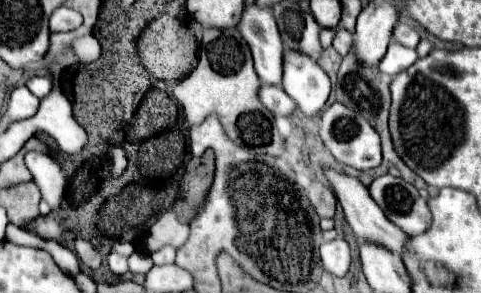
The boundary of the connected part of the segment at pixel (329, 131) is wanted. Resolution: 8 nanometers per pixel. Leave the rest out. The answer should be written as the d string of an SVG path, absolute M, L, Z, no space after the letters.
M333 103L329 109L321 115L321 131L319 131L323 143L331 149L333 157L341 165L351 165L355 169L373 169L381 163L381 139L377 131L371 127L369 121L363 119L357 111L351 111L343 103Z

